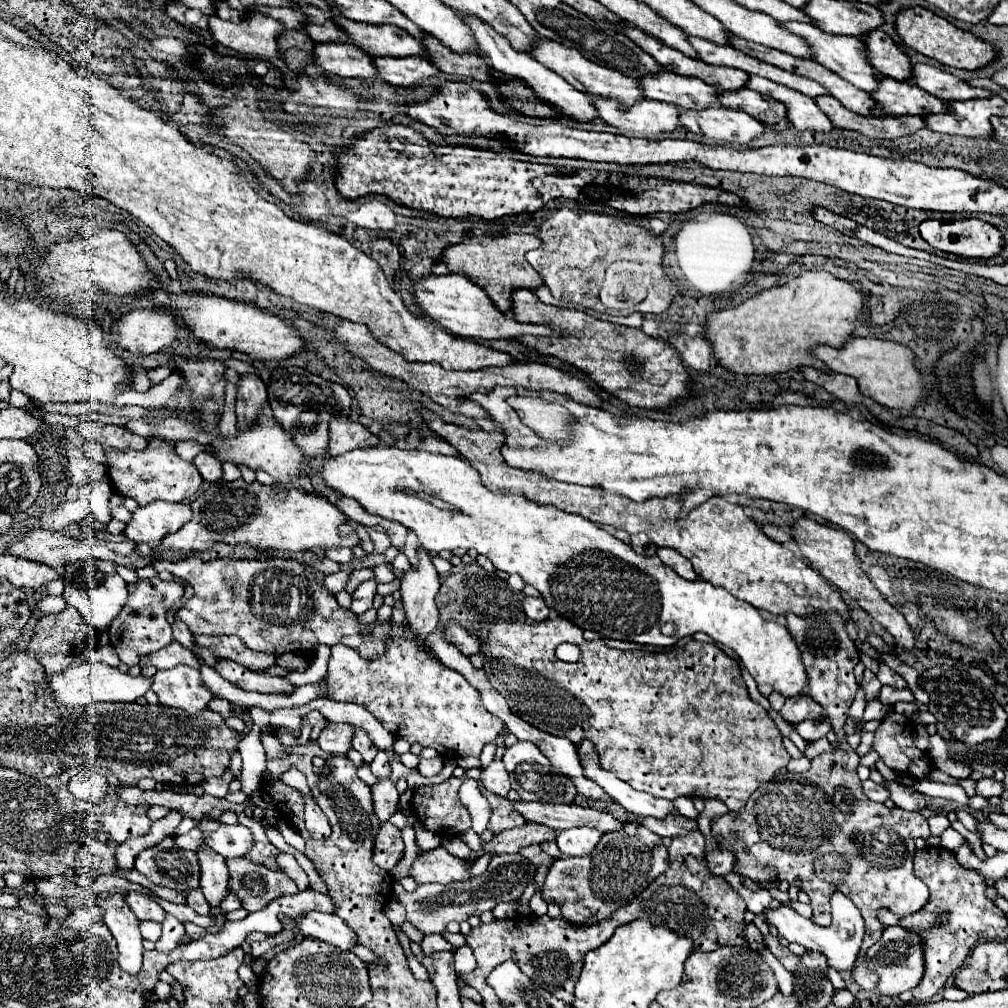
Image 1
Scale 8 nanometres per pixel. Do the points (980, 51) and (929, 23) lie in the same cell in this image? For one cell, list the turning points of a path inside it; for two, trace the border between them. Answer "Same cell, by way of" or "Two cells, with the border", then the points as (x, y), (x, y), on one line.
Same cell, by way of (977, 49), (963, 47), (939, 39)

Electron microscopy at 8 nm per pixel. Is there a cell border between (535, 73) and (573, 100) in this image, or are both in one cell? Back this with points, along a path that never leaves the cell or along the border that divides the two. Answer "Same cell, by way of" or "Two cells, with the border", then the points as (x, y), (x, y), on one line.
Same cell, by way of (567, 95)

